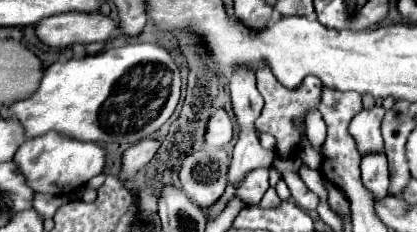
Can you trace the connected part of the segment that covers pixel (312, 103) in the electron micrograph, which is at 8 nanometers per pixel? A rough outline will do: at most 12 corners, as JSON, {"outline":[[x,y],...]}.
{"outline":[[267,66],[257,70],[265,100],[257,132],[277,140],[277,156],[295,156],[303,130],[293,120],[319,106],[321,80],[285,90]]}

